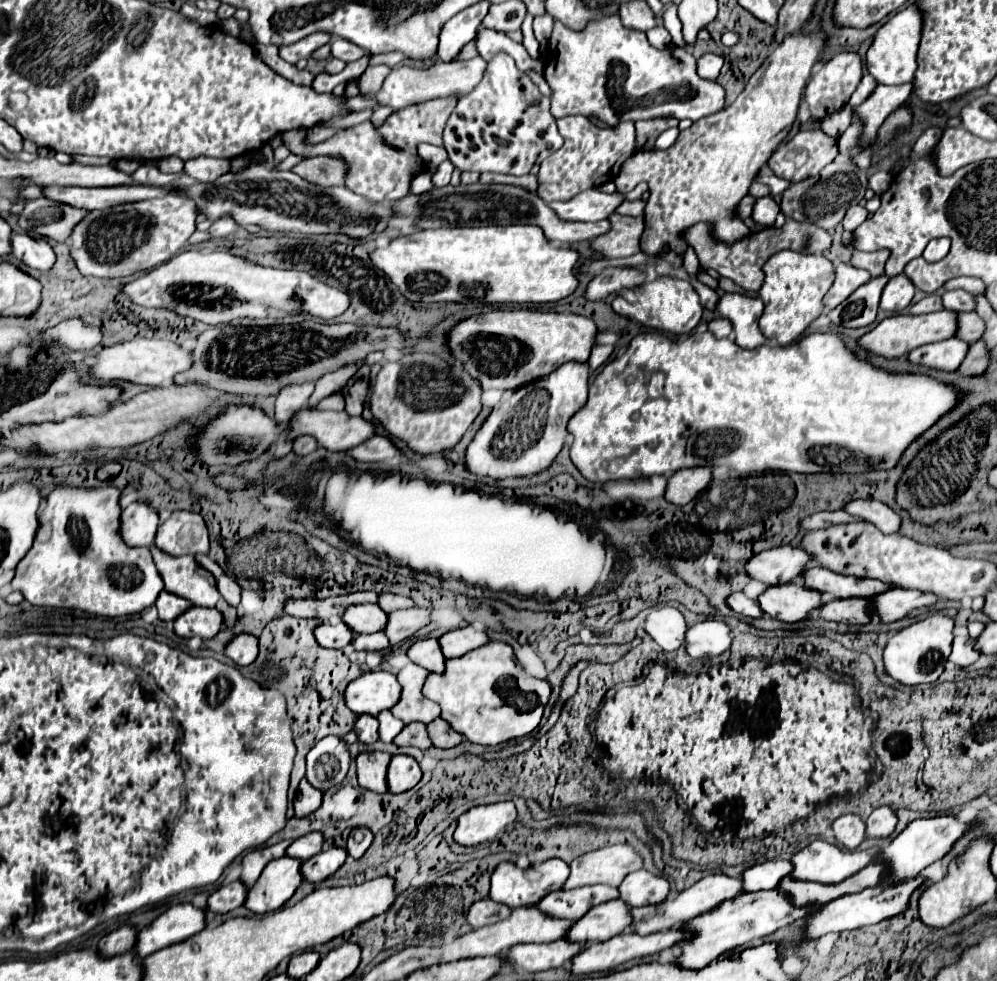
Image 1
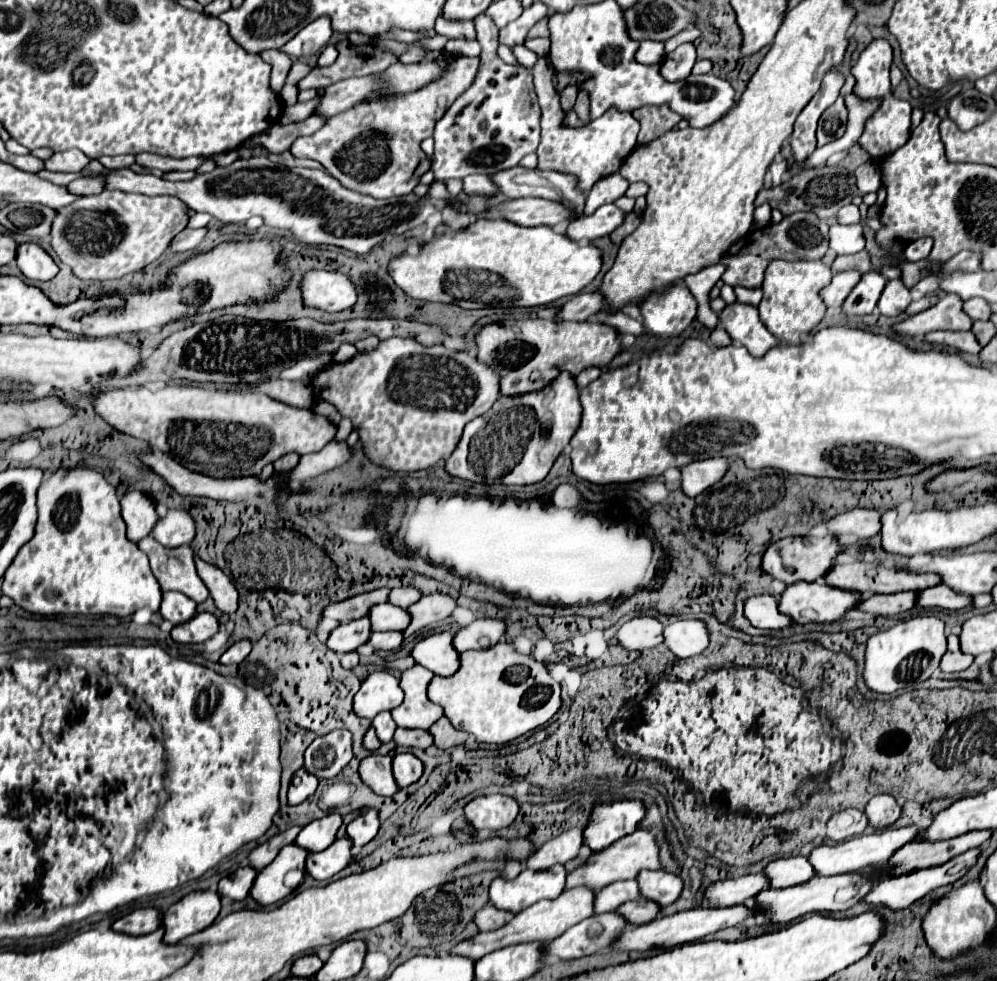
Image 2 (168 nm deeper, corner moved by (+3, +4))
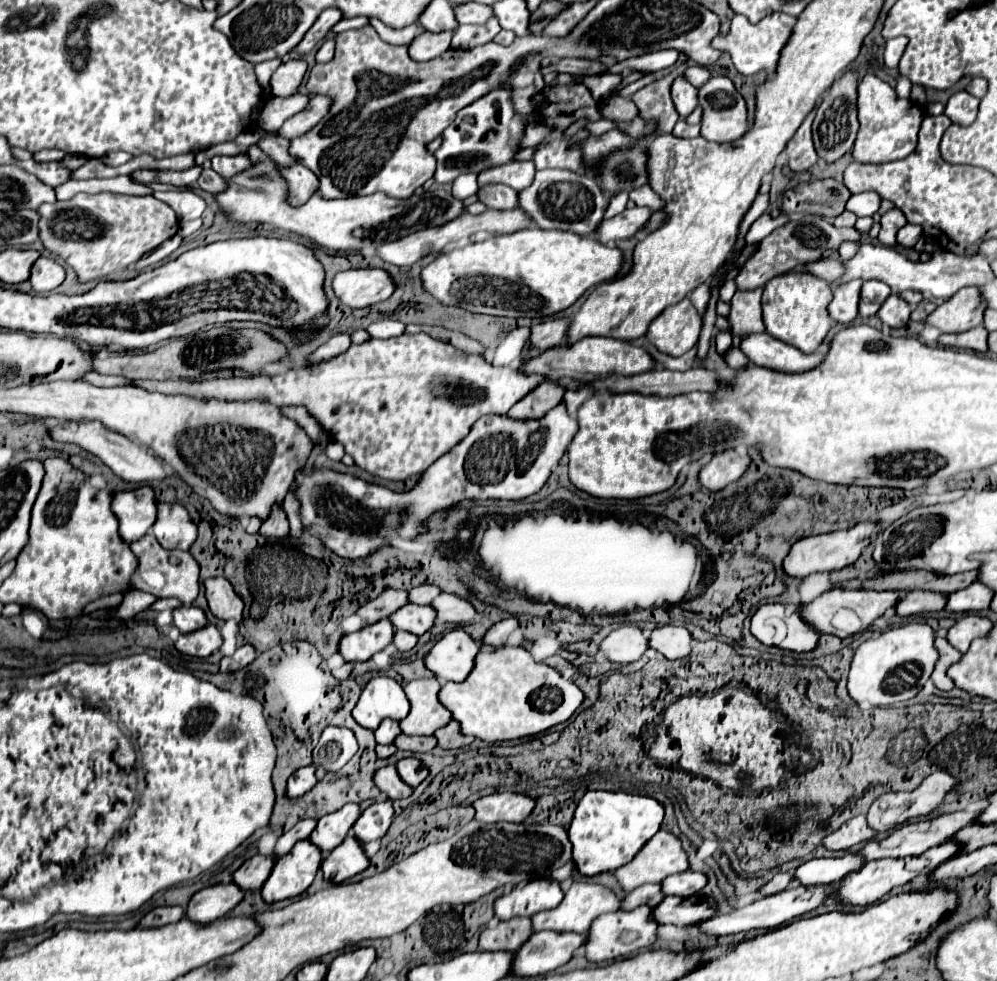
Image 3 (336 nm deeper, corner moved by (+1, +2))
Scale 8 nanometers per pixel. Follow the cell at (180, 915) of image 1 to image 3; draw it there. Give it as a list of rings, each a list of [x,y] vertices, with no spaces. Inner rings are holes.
[[[235,883],[205,887],[191,897],[187,917],[195,923],[213,923],[227,915],[243,899],[243,895],[245,891]]]

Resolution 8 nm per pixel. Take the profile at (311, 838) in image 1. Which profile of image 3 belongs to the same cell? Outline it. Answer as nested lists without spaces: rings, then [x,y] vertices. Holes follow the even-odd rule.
[[[349,803],[349,805],[341,807],[339,811],[321,817],[317,827],[315,827],[315,831],[309,837],[311,843],[315,843],[323,853],[333,851],[337,845],[343,843],[343,839],[347,837],[349,829],[359,819],[359,815],[361,815],[359,805]]]

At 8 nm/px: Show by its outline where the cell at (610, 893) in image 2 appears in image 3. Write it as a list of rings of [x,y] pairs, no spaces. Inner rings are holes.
[[[643,885],[643,887],[637,887],[635,891],[631,891],[623,903],[621,903],[621,909],[623,911],[631,911],[639,905],[649,905],[649,907],[657,907],[661,901],[665,899],[663,891],[661,891],[661,885]]]

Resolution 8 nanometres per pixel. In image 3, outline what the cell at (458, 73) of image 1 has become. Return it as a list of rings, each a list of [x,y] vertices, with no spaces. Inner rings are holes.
[[[313,95],[313,97],[311,97],[311,103],[309,103],[301,113],[293,115],[291,119],[287,119],[287,121],[279,127],[277,135],[291,141],[291,139],[307,133],[311,127],[315,127],[315,125],[327,115],[329,107],[331,107],[331,99],[329,99],[329,97]]]

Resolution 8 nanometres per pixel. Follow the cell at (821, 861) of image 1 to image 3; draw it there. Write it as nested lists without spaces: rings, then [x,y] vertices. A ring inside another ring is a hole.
[[[955,811],[955,813],[949,813],[949,815],[941,815],[937,819],[931,819],[933,823],[931,821],[913,821],[913,823],[901,825],[901,827],[893,829],[887,837],[883,837],[879,841],[869,841],[859,853],[863,853],[867,859],[885,859],[885,855],[893,855],[895,859],[915,857],[915,855],[921,855],[923,851],[931,849],[931,847],[947,843],[959,829],[971,825],[973,819],[977,819],[979,813],[981,811]]]

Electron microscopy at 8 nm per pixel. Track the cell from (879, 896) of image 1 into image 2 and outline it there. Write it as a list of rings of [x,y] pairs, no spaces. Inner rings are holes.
[[[969,849],[957,857],[953,857],[951,861],[939,865],[939,867],[927,867],[927,869],[919,869],[917,873],[907,873],[907,875],[899,875],[899,877],[885,877],[881,879],[869,895],[865,895],[863,903],[867,905],[883,905],[883,907],[889,907],[891,911],[901,911],[905,907],[909,907],[911,903],[915,903],[917,899],[921,899],[923,895],[927,895],[931,889],[935,887],[941,887],[941,885],[949,885],[949,883],[955,883],[959,877],[963,877],[967,873],[969,867],[975,865],[977,861],[977,855],[979,855],[981,849]]]

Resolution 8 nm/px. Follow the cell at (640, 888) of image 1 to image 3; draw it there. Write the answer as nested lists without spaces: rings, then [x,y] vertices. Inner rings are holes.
[[[685,871],[679,875],[669,875],[663,881],[663,891],[665,895],[687,897],[687,895],[697,895],[705,885],[707,885],[707,875],[699,871]]]

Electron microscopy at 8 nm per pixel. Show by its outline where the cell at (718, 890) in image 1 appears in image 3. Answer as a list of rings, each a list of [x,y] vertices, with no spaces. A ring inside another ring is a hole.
[[[777,873],[763,889],[759,889],[761,895],[771,895],[771,893],[779,893],[783,889],[787,889],[789,885],[793,885],[793,873]]]

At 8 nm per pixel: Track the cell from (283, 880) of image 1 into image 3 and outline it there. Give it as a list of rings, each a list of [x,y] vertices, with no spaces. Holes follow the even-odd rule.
[[[309,839],[299,841],[293,851],[277,859],[269,879],[263,883],[263,899],[267,903],[283,901],[301,895],[315,879],[315,873],[321,867],[321,849]]]

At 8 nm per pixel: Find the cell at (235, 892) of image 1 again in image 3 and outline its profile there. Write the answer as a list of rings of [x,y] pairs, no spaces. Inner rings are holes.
[[[255,855],[235,871],[233,881],[245,891],[259,889],[267,881],[275,861],[275,855]]]

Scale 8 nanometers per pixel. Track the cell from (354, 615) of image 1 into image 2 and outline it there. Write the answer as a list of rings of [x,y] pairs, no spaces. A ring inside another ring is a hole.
[[[391,603],[373,605],[369,611],[373,631],[401,631],[409,625],[409,613]]]

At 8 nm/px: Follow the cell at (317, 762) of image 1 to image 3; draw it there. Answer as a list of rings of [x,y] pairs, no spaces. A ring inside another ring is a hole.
[[[325,727],[317,747],[313,749],[313,763],[323,771],[339,771],[357,753],[357,739],[347,727]]]

